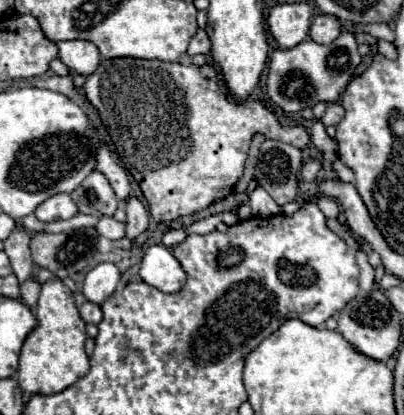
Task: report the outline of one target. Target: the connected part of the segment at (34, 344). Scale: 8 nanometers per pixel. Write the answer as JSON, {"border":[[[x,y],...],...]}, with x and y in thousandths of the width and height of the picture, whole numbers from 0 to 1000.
{"border":[[[116,680],[101,694],[92,728],[92,771],[97,786],[67,810],[52,863],[47,863],[47,906],[42,920],[67,949],[136,949],[156,945],[220,896],[220,858],[210,848],[210,771],[196,761],[186,708],[151,680]]]}

